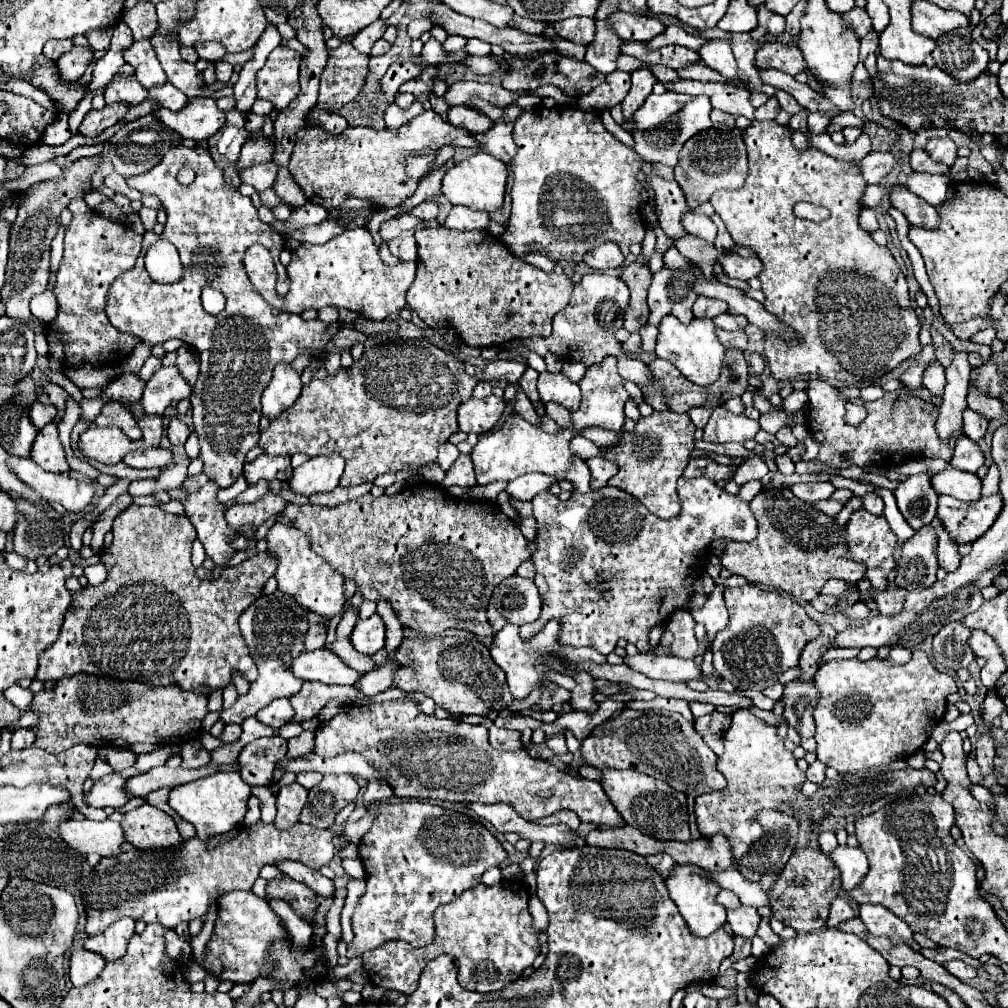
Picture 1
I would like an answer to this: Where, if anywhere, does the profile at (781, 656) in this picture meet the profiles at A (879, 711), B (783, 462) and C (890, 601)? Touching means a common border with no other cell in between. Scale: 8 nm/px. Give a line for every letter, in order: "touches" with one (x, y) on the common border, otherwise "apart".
A: apart
B: apart
C: apart

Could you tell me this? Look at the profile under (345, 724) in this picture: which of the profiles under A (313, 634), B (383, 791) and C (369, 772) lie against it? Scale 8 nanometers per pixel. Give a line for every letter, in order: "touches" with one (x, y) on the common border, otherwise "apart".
A: apart
B: touches (389, 786)
C: touches (355, 752)

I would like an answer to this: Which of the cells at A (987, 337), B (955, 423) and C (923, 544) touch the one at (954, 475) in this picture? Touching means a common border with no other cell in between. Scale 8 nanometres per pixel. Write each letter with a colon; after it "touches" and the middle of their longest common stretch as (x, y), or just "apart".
A: apart
B: apart
C: apart

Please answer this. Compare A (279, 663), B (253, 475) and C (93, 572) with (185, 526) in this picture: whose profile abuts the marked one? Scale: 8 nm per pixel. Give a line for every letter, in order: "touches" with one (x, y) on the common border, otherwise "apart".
A: touches (245, 641)
B: apart
C: touches (106, 575)

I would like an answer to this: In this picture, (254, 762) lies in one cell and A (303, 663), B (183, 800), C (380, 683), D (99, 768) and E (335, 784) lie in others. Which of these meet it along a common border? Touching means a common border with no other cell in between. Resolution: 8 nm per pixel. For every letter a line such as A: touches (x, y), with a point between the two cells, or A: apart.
A: apart
B: touches (244, 779)
C: apart
D: apart
E: apart

